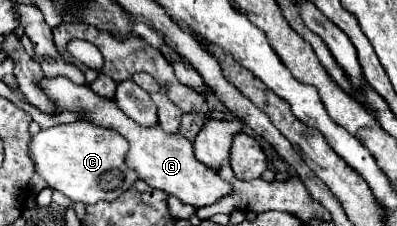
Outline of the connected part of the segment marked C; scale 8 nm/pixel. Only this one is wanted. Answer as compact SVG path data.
M88 121L56 125L40 131L28 151L34 159L36 173L48 181L50 189L58 189L72 201L82 201L84 205L114 201L138 179L138 175L124 163L128 141L112 129L98 127Z

